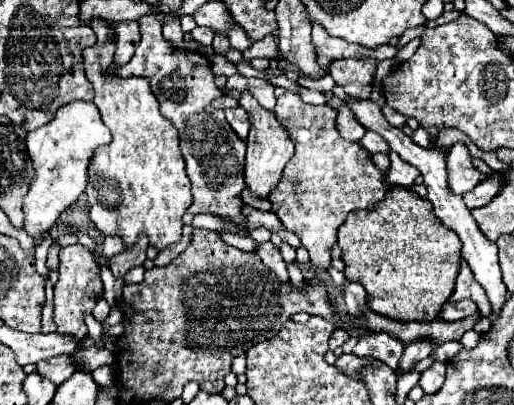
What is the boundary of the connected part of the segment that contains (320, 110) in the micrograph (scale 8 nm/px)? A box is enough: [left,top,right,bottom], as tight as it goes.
[268,92,386,270]

